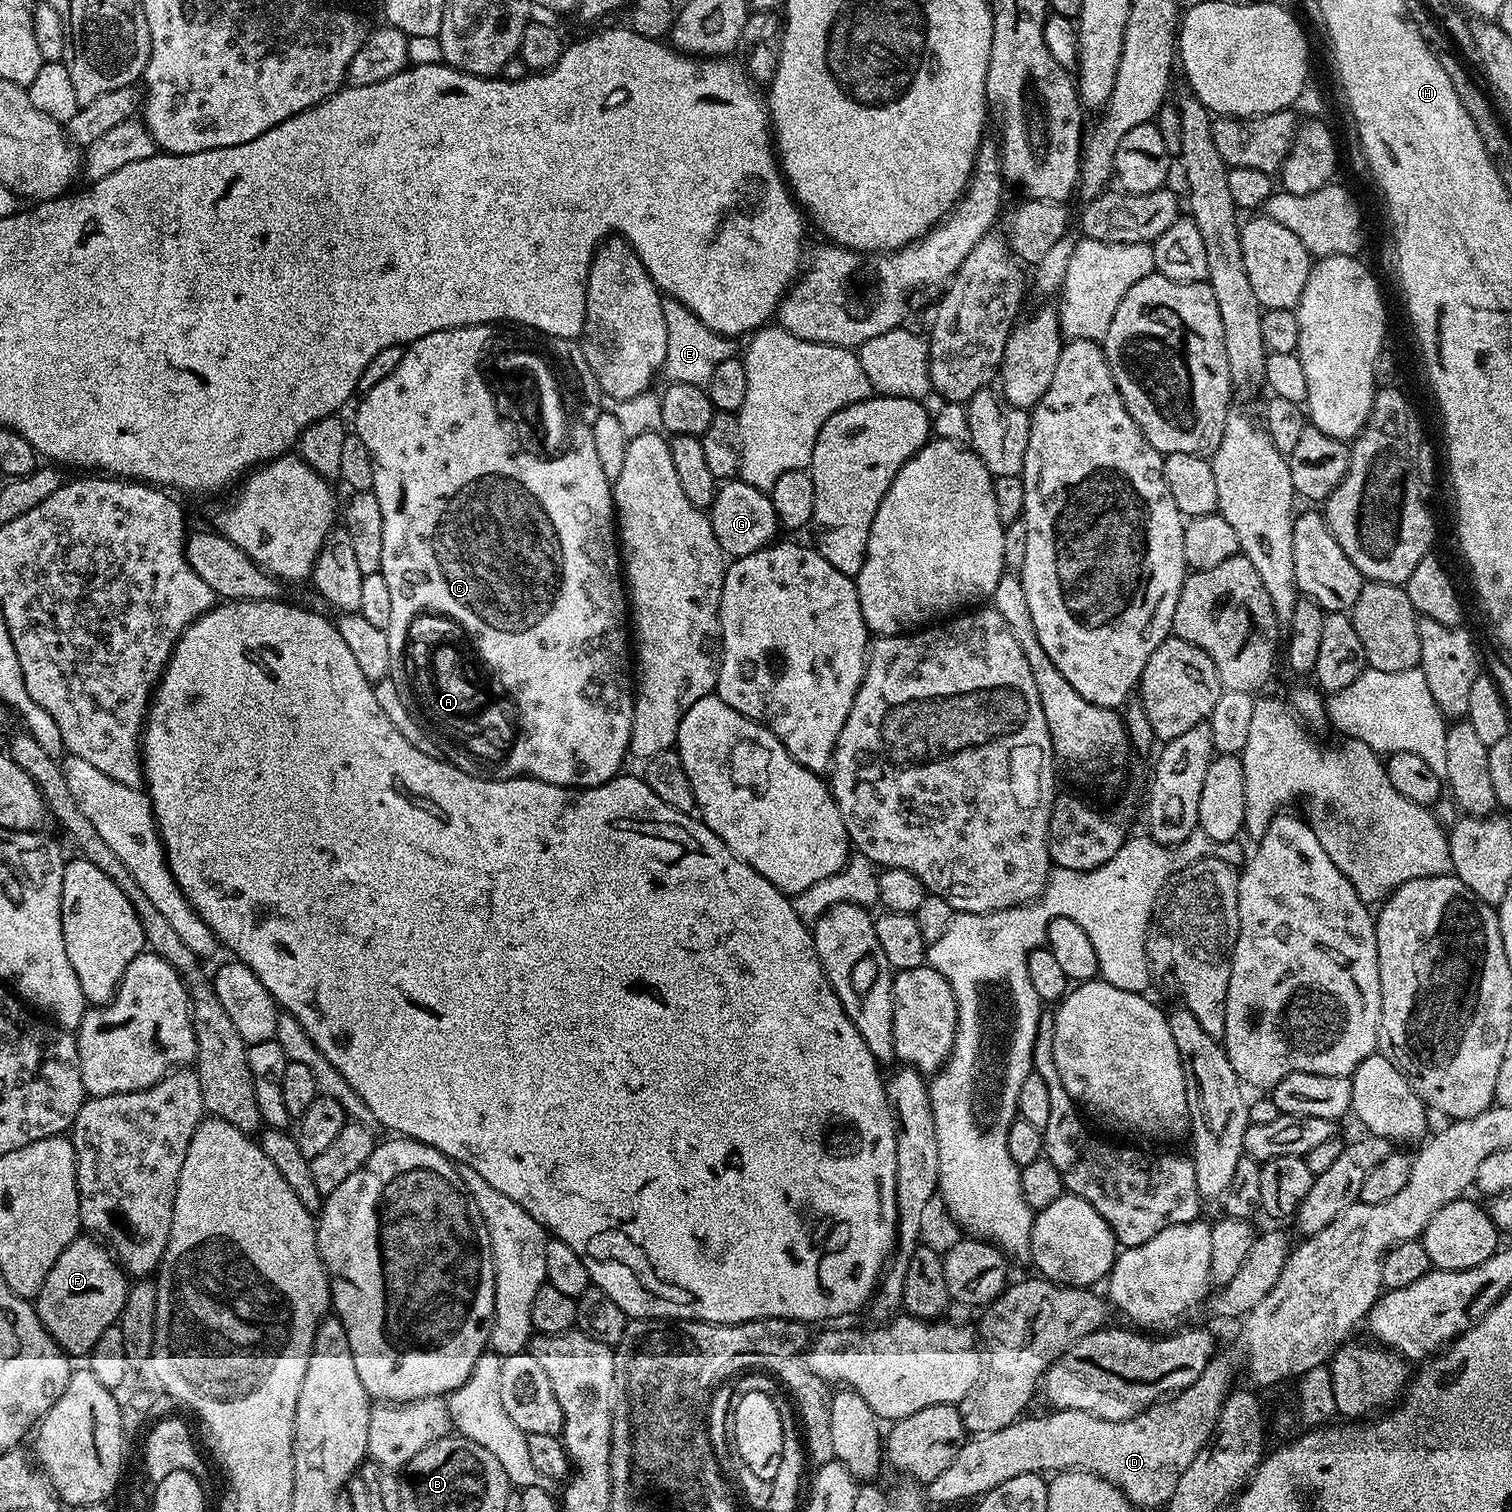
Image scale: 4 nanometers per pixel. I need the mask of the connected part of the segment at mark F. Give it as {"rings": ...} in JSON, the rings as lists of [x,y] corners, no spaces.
{"rings":[[[81,1234],[58,1254],[34,1307],[46,1331],[69,1357],[87,1357],[99,1345],[104,1331],[119,1321],[129,1287],[129,1277],[111,1251],[99,1239]]]}

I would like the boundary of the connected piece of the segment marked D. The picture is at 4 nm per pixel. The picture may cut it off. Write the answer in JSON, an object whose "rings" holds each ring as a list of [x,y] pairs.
{"rings":[[[1214,1358],[1193,1384],[1125,1420],[1107,1420],[1089,1412],[1069,1408],[1049,1411],[1049,1416],[1025,1415],[1010,1426],[1002,1426],[1002,1430],[976,1434],[965,1439],[954,1462],[950,1462],[950,1466],[946,1466],[946,1470],[942,1470],[942,1474],[938,1474],[934,1482],[926,1485],[927,1499],[936,1504],[956,1504],[959,1500],[971,1501],[973,1498],[985,1496],[987,1492],[994,1490],[994,1486],[1010,1482],[1010,1478],[1018,1478],[1018,1474],[1059,1474],[1069,1470],[1083,1470],[1093,1472],[1094,1475],[1116,1485],[1137,1509],[1163,1509],[1174,1494],[1174,1486],[1178,1486],[1178,1478],[1182,1478],[1186,1466],[1190,1466],[1198,1450],[1206,1446],[1218,1422],[1224,1399],[1228,1397],[1233,1384],[1231,1362]]]}

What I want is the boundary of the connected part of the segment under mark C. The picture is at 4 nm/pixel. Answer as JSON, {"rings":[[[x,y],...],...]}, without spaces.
{"rings":[[[471,324],[461,328],[438,330],[434,334],[426,334],[422,338],[418,338],[413,344],[409,344],[404,348],[402,362],[398,362],[398,366],[394,371],[386,378],[382,378],[382,382],[378,382],[378,386],[374,386],[369,392],[363,393],[362,399],[364,401],[361,402],[360,409],[356,412],[354,432],[355,435],[362,438],[362,442],[366,442],[366,450],[370,450],[370,458],[374,462],[374,486],[371,491],[378,498],[378,506],[382,510],[382,566],[379,571],[382,578],[386,578],[388,589],[390,589],[392,607],[390,626],[386,630],[390,642],[390,670],[387,679],[397,682],[406,679],[406,670],[404,669],[406,634],[416,616],[435,614],[447,616],[449,620],[455,620],[466,633],[472,647],[476,649],[483,667],[490,673],[491,679],[493,681],[500,680],[501,686],[508,691],[508,696],[516,703],[516,712],[520,715],[520,733],[517,734],[512,749],[507,749],[504,772],[500,772],[500,780],[531,778],[563,788],[597,788],[599,784],[605,784],[607,780],[613,780],[614,777],[621,775],[623,768],[620,767],[624,764],[624,756],[629,755],[628,743],[632,737],[632,701],[634,699],[634,676],[630,671],[630,600],[626,595],[626,580],[622,575],[622,556],[618,551],[618,525],[612,502],[613,481],[608,480],[602,470],[598,453],[594,450],[594,434],[591,427],[587,424],[572,422],[572,425],[568,428],[568,420],[564,417],[566,404],[562,399],[562,392],[558,387],[558,380],[553,369],[552,372],[548,369],[549,361],[547,359],[544,361],[542,357],[535,356],[532,352],[515,352],[512,349],[511,342],[506,337],[499,336],[496,330],[498,330],[496,324]]]}

